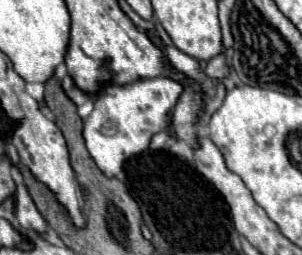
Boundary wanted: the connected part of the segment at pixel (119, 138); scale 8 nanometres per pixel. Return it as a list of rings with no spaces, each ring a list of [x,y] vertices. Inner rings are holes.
[[[156,77],[156,79],[136,81],[128,87],[108,87],[106,85],[94,97],[94,113],[84,123],[84,139],[86,139],[86,147],[92,155],[92,159],[96,161],[96,165],[100,167],[100,171],[106,177],[116,177],[128,159],[132,159],[132,157],[140,155],[144,149],[148,149],[150,137],[154,133],[166,129],[168,113],[176,105],[180,91],[182,91],[180,83],[176,83],[172,79]],[[106,123],[114,125],[116,131],[112,135],[106,135],[100,131]]]

